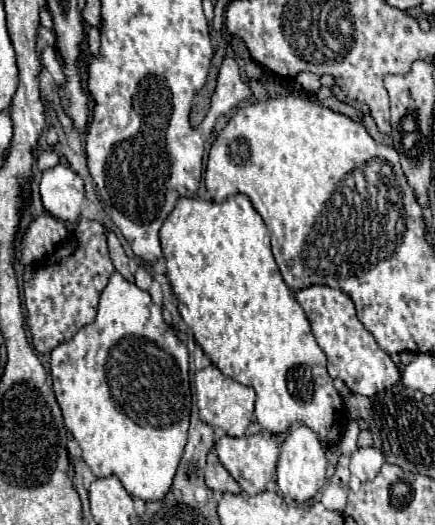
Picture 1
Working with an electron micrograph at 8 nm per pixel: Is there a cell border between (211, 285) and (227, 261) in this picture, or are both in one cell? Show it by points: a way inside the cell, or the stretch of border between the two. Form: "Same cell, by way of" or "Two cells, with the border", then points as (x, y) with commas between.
Same cell, by way of (210, 284)

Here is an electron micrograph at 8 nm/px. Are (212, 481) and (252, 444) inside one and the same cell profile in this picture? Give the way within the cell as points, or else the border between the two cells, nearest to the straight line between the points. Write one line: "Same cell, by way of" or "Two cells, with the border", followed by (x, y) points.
Two cells, with the border (214, 448), (216, 448), (221, 463), (231, 473), (233, 479), (239, 483), (242, 490)

